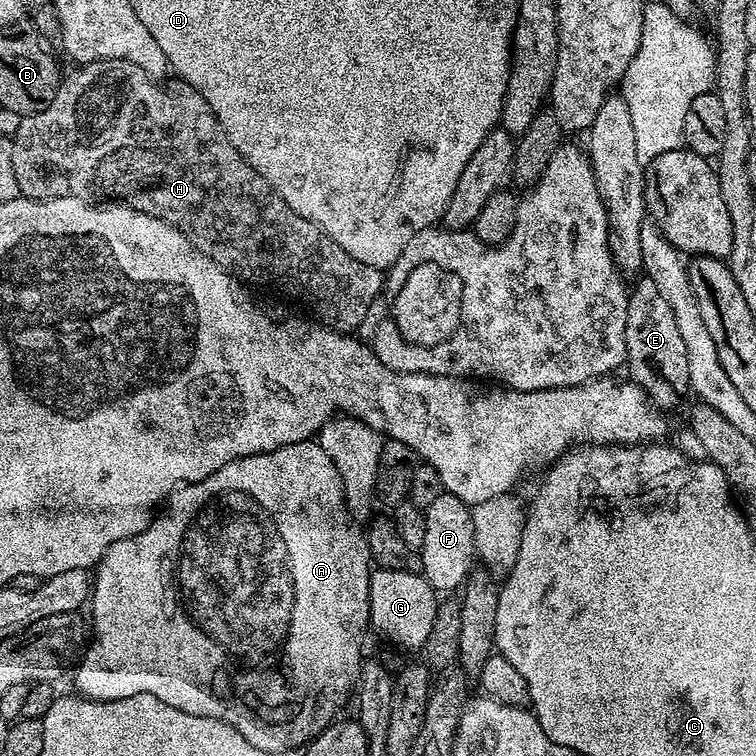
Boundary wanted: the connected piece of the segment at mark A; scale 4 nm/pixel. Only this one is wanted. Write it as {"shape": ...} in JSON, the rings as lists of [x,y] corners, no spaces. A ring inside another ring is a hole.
{"shape":[[[319,442],[291,444],[290,446],[282,446],[276,453],[267,452],[257,456],[238,458],[234,462],[222,466],[222,470],[214,470],[214,474],[210,474],[210,478],[202,478],[202,482],[184,484],[176,489],[168,497],[163,507],[159,509],[158,515],[152,523],[146,525],[141,532],[130,538],[122,538],[118,542],[114,542],[114,546],[110,546],[110,550],[106,550],[106,554],[94,569],[94,579],[92,580],[92,591],[90,593],[90,609],[92,608],[92,620],[90,616],[91,640],[87,647],[83,649],[82,659],[74,668],[74,673],[76,672],[75,691],[89,700],[121,700],[122,698],[130,698],[134,694],[154,694],[159,700],[166,702],[166,706],[174,706],[174,710],[198,714],[202,718],[214,718],[234,726],[234,730],[238,730],[238,734],[242,734],[242,738],[246,738],[246,742],[250,742],[250,746],[258,746],[258,750],[270,750],[274,754],[279,754],[291,748],[303,749],[305,745],[315,740],[329,724],[341,715],[340,707],[347,702],[348,695],[351,692],[353,695],[354,689],[357,687],[362,663],[360,647],[364,644],[364,627],[367,629],[370,624],[368,618],[368,577],[370,572],[369,569],[364,569],[366,566],[369,567],[369,564],[368,537],[362,531],[361,525],[357,523],[352,513],[349,512],[348,506],[344,502],[344,487],[342,486],[342,478],[338,474],[338,468],[334,466],[334,462],[330,462],[330,454],[326,454],[326,450],[322,450]]]}

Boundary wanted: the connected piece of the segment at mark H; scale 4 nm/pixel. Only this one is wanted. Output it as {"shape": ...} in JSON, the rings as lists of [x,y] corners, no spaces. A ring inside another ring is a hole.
{"shape":[[[97,58],[89,64],[79,65],[72,72],[63,77],[59,88],[56,89],[54,98],[45,104],[40,112],[31,112],[29,116],[23,117],[18,126],[15,136],[11,137],[12,157],[14,158],[14,178],[18,178],[18,190],[20,196],[30,200],[52,200],[55,196],[62,198],[74,198],[85,202],[119,202],[127,204],[130,208],[138,208],[141,212],[156,216],[164,220],[167,224],[173,224],[187,240],[192,243],[203,254],[208,257],[212,263],[223,268],[225,272],[231,272],[233,277],[241,281],[252,284],[265,284],[268,288],[277,288],[280,292],[285,292],[288,296],[300,296],[300,300],[306,307],[312,308],[311,315],[319,323],[332,328],[336,332],[355,333],[361,327],[370,310],[370,302],[381,299],[383,288],[386,288],[386,276],[383,271],[374,266],[366,266],[366,262],[358,262],[358,258],[350,258],[334,238],[330,238],[326,232],[323,232],[314,222],[302,218],[276,191],[270,186],[270,182],[226,138],[226,130],[220,125],[220,119],[210,110],[206,98],[194,86],[185,84],[183,80],[173,79],[173,84],[160,83],[153,78],[142,66],[134,66],[134,62],[129,60],[109,60],[107,58]]]}

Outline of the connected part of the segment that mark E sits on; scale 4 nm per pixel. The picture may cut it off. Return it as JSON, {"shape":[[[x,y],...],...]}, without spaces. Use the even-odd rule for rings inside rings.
{"shape":[[[641,278],[636,285],[633,283],[628,294],[626,350],[627,375],[632,383],[639,384],[649,400],[657,405],[676,404],[684,395],[689,395],[689,359],[681,331],[678,330],[669,302],[666,302],[654,282],[647,278]]]}

